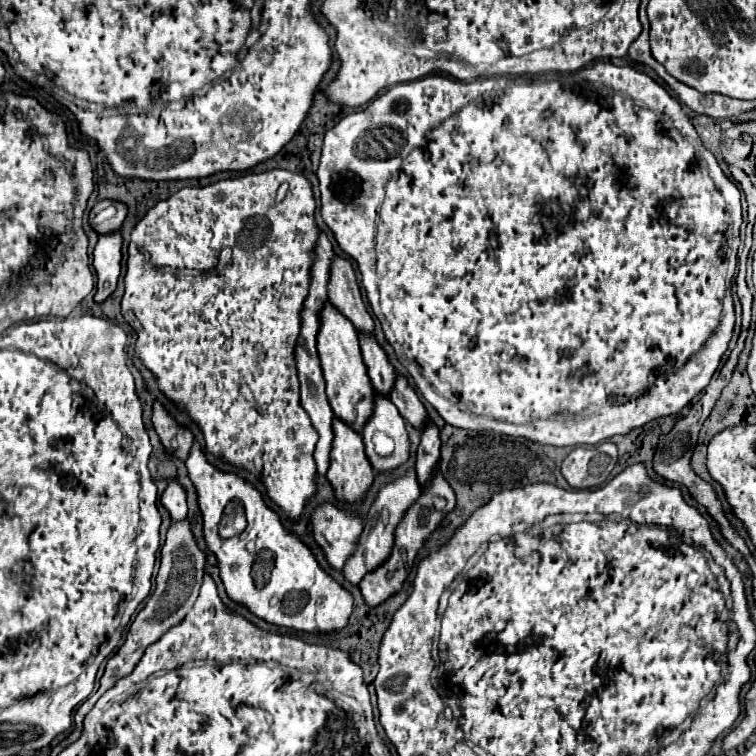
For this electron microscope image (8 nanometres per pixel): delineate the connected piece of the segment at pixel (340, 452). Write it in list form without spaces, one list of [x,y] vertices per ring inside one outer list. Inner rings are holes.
[[[339,419],[333,421],[333,431],[335,431],[335,441],[333,441],[333,449],[331,449],[331,467],[327,471],[327,479],[335,491],[335,499],[345,501],[345,503],[363,501],[373,483],[373,477],[375,477],[373,467],[365,455],[363,437]]]

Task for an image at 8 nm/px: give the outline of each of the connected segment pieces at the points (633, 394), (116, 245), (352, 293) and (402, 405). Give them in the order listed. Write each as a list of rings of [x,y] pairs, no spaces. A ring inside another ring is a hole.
[[[597,61],[579,72],[585,76],[589,74],[589,81],[600,81],[600,86],[591,87],[591,83],[579,83],[579,79],[575,79],[575,71],[563,73],[563,75],[541,73],[541,75],[521,75],[521,77],[487,77],[487,79],[475,79],[469,83],[455,81],[443,75],[427,75],[419,81],[391,87],[381,97],[377,97],[373,103],[369,103],[365,109],[343,117],[333,129],[325,133],[321,165],[317,169],[323,221],[333,231],[335,241],[339,243],[341,251],[357,261],[357,267],[361,271],[361,283],[367,291],[371,309],[381,322],[385,339],[393,345],[397,359],[407,367],[421,395],[453,427],[469,429],[469,431],[491,429],[491,431],[499,431],[505,435],[523,437],[539,445],[553,445],[553,447],[595,445],[615,435],[627,435],[629,431],[653,419],[679,413],[687,405],[687,401],[691,401],[699,391],[703,391],[709,385],[711,381],[709,375],[717,371],[719,361],[731,341],[735,327],[735,311],[733,293],[726,290],[730,281],[732,281],[731,290],[733,288],[737,254],[741,244],[739,227],[743,219],[741,219],[739,187],[731,179],[727,179],[717,159],[711,155],[711,151],[703,147],[697,131],[693,129],[687,115],[683,113],[679,101],[671,97],[669,91],[661,87],[657,81],[653,81],[649,75],[645,75],[632,65],[617,66],[609,61]],[[543,205],[545,207],[551,205],[549,217],[543,217],[543,211],[545,211]]]
[[[121,233],[99,237],[93,251],[93,265],[97,271],[97,291],[93,299],[101,305],[117,287],[121,269]]]
[[[335,257],[333,261],[329,279],[329,303],[353,323],[357,333],[373,335],[373,317],[365,309],[355,271],[347,259]]]
[[[401,375],[395,381],[395,391],[391,391],[391,401],[399,409],[403,419],[407,423],[411,423],[415,429],[421,431],[427,425],[429,415],[427,415],[423,403],[417,399],[415,391],[407,385],[407,379]]]

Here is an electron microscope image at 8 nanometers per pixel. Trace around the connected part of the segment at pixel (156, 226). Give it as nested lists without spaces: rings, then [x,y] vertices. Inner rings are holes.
[[[273,169],[217,181],[207,187],[185,187],[167,201],[159,201],[135,225],[129,241],[125,295],[121,301],[125,323],[135,329],[137,339],[147,339],[141,347],[135,341],[135,355],[153,373],[157,389],[201,429],[205,449],[211,455],[237,469],[259,471],[267,497],[283,509],[291,523],[299,521],[305,505],[317,493],[317,469],[313,461],[317,431],[299,403],[295,367],[299,313],[303,311],[303,299],[307,299],[307,287],[311,283],[317,239],[313,189],[299,173]],[[225,247],[229,247],[233,255],[219,273],[217,257]],[[153,309],[159,325],[165,321],[171,323],[173,329],[151,329]],[[243,383],[253,385],[253,401],[241,395]]]

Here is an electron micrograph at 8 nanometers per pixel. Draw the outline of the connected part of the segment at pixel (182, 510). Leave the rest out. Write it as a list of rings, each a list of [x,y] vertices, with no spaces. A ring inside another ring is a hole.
[[[171,481],[165,489],[165,493],[161,495],[161,505],[169,511],[171,515],[171,523],[177,523],[179,519],[187,517],[187,501],[185,501],[185,491],[179,483]]]

